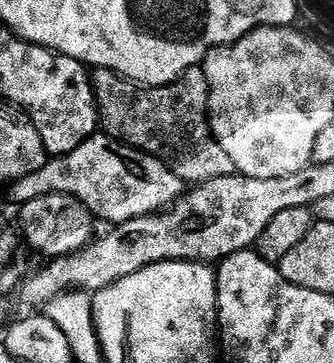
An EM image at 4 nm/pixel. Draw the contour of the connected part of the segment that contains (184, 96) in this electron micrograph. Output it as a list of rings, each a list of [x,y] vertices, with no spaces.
[[[203,68],[187,69],[171,85],[151,87],[137,85],[127,77],[118,76],[112,69],[95,70],[91,78],[92,90],[96,96],[98,125],[107,136],[129,145],[132,149],[141,149],[151,157],[157,157],[163,165],[168,166],[170,171],[174,171],[174,175],[178,175],[178,179],[182,179],[192,187],[206,183],[210,179],[231,177],[236,173],[230,155],[226,155],[226,150],[212,134],[212,122],[208,120],[208,84]]]

